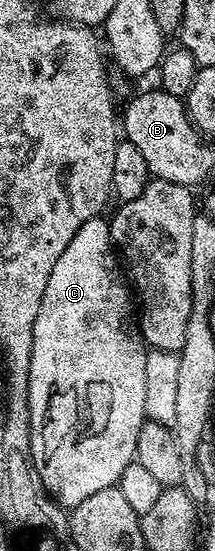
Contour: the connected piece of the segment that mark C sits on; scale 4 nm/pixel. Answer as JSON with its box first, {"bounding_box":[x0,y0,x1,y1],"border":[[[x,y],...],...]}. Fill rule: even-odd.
{"bounding_box":[28,215,148,507],"border":[[[102,215],[88,219],[88,223],[84,223],[84,227],[76,231],[76,235],[72,235],[72,243],[64,247],[60,259],[56,259],[56,267],[52,267],[52,275],[48,275],[48,287],[44,287],[44,299],[40,299],[40,311],[36,311],[36,323],[32,327],[32,359],[28,379],[30,454],[47,494],[63,507],[79,505],[84,503],[84,499],[88,499],[88,495],[96,495],[96,491],[104,491],[117,486],[120,475],[124,475],[124,467],[135,464],[137,439],[142,425],[148,420],[144,403],[144,363],[148,346],[142,340],[136,320],[136,305],[132,300],[131,290],[124,284],[124,273],[115,253],[115,246],[110,240],[109,220]]]}

